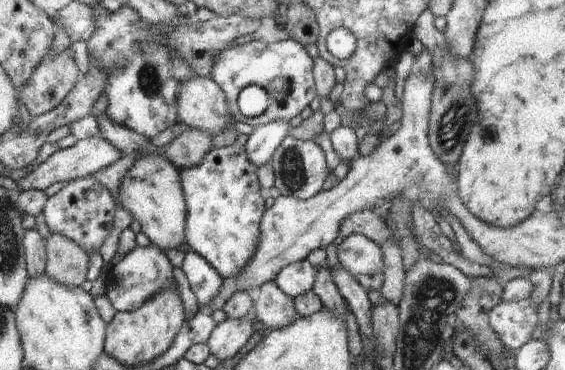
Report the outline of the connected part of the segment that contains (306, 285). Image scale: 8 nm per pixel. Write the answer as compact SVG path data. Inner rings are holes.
M303 259L297 262L292 262L290 265L284 266L284 269L280 270L280 273L278 273L276 279L273 282L276 283L276 285L285 294L288 294L288 297L294 299L295 297L305 294L307 291L313 289L316 272L317 267L312 266L307 259Z

